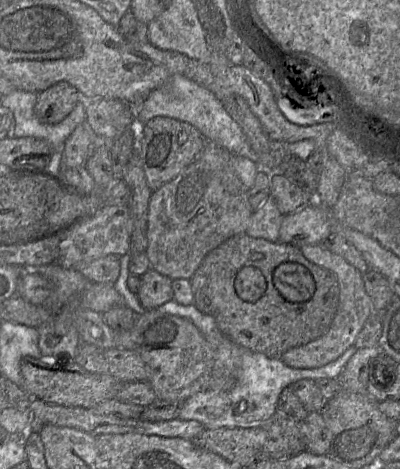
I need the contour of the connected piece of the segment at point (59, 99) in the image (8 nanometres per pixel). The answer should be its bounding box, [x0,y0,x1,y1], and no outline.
[34,81,81,124]

